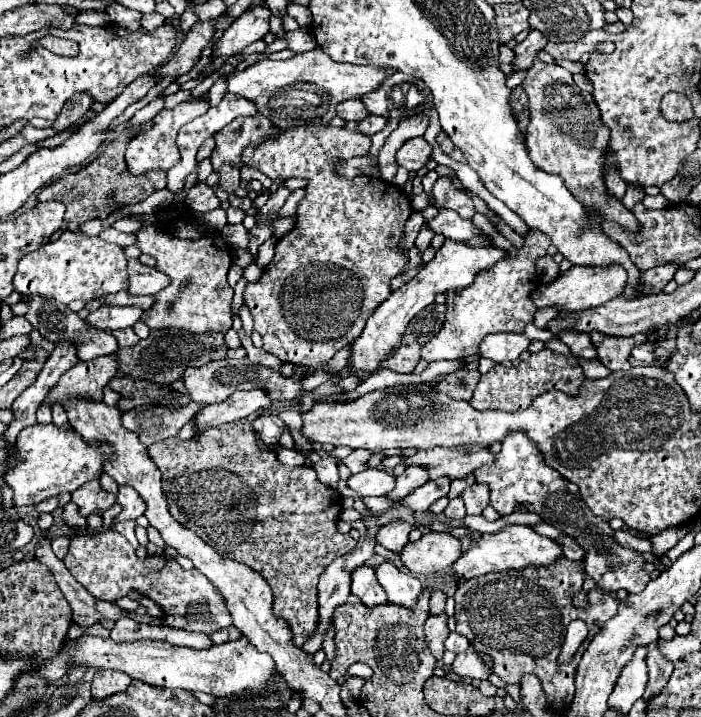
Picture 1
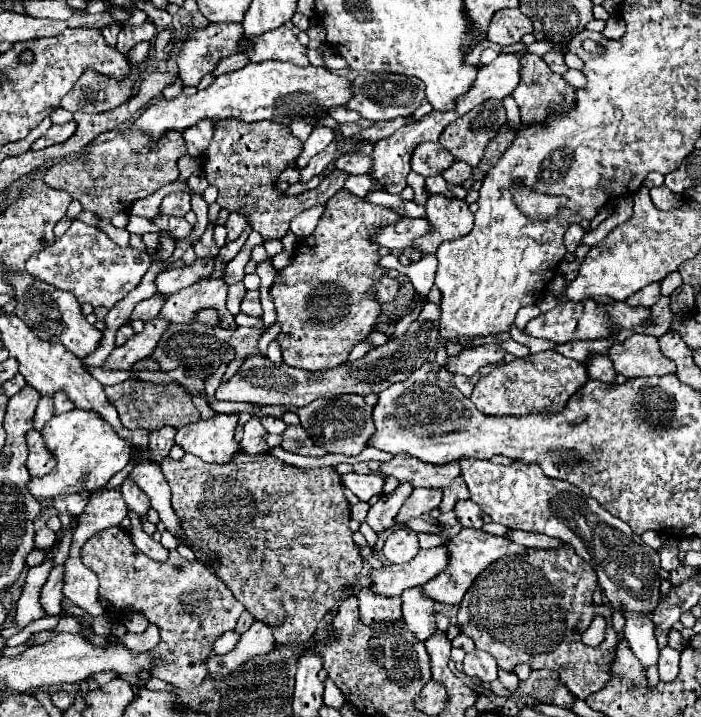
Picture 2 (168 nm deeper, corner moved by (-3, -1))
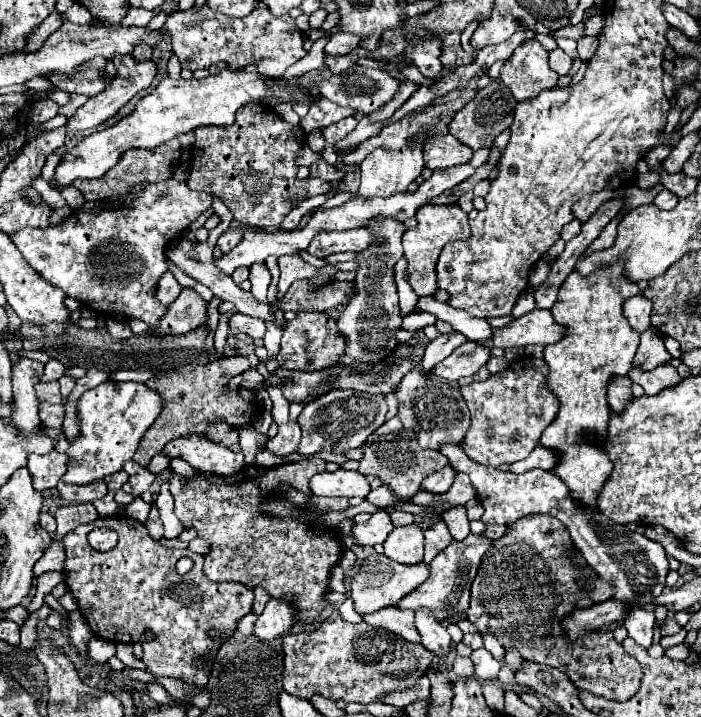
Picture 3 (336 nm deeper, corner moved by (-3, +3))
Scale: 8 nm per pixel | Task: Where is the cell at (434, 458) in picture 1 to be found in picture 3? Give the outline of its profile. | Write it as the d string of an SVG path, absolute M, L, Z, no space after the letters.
M398 416L384 422L376 432L368 436L368 440L362 446L362 460L360 460L358 472L364 476L380 478L380 482L390 486L394 494L398 494L400 498L408 498L420 490L420 484L426 476L448 466L448 460L438 450L420 448L416 434L412 430L404 430L404 428L394 430L394 424L402 424Z

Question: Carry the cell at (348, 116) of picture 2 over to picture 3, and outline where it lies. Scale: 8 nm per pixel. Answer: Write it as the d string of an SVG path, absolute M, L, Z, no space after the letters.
M320 98L314 106L310 106L310 112L300 120L300 128L306 134L310 134L312 130L322 130L322 128L326 128L330 124L340 122L342 118L352 116L352 114L354 114L354 110L348 110L344 106L338 106L338 104L330 102L330 100Z

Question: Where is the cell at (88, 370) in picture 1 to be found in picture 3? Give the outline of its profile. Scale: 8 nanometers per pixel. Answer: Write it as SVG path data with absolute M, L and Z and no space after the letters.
M184 288L182 294L170 304L168 318L160 324L160 330L152 330L156 334L186 334L200 324L206 322L208 304L198 296L196 290Z

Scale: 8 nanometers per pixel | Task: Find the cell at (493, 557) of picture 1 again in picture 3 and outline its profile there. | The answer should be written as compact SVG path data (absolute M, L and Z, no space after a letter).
M470 534L464 542L452 542L444 552L440 552L440 556L436 556L428 568L430 568L430 576L416 588L412 590L408 596L404 596L396 606L400 610L420 610L426 608L432 612L432 616L442 622L446 618L452 618L460 612L468 610L468 602L470 602L470 584L478 572L480 560L486 554L486 550L492 546L490 538L484 536L476 536Z

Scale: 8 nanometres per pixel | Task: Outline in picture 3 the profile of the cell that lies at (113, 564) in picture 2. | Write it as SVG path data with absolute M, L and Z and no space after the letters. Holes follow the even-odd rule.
M116 514L116 516L108 516L108 518L98 518L90 524L82 524L76 530L72 530L70 534L64 536L64 550L66 550L66 562L64 562L64 582L68 586L68 590L74 594L74 598L78 600L80 612L86 618L90 630L108 642L114 644L136 644L140 642L144 648L144 656L142 662L148 666L148 670L156 676L168 676L168 678L184 678L184 682L200 682L206 684L208 682L208 674L200 674L200 670L196 670L196 666L192 666L192 658L196 658L196 654L216 654L218 646L216 642L212 642L212 638L208 636L210 630L220 630L228 636L234 634L236 624L240 618L244 618L250 610L252 610L252 600L254 600L254 592L252 588L240 584L240 582L212 582L204 576L202 566L204 566L204 556L186 550L178 550L178 548L166 548L162 544L158 544L154 538L150 538L148 530L144 526L140 526L138 520L128 518L124 514ZM106 526L110 530L116 530L118 534L118 544L116 548L108 550L108 552L98 552L94 550L86 536L90 530ZM186 556L194 562L192 570L184 576L180 576L176 572L176 562ZM146 630L150 630L154 634L152 640L146 640Z

